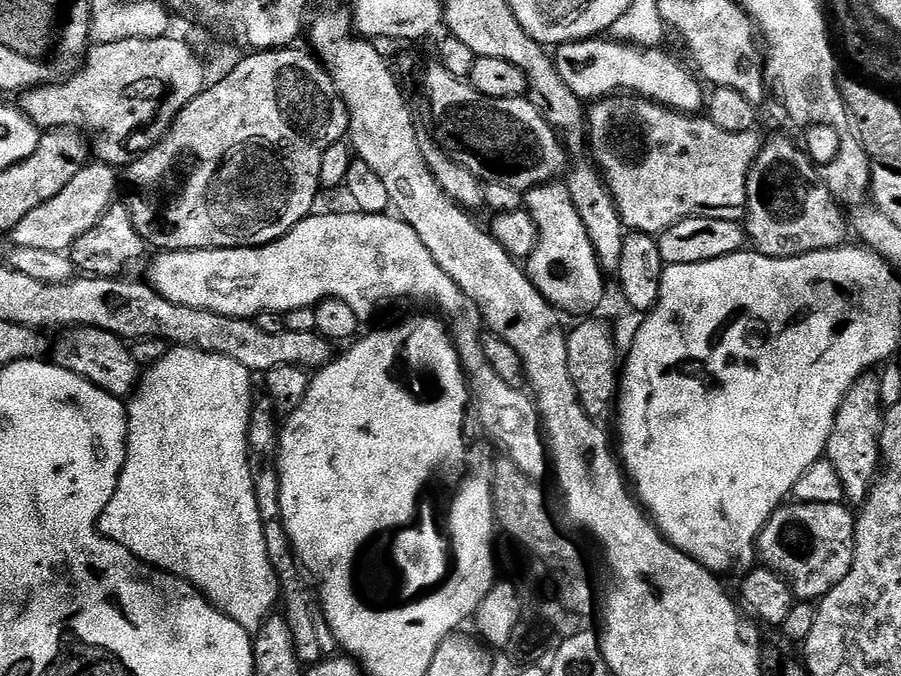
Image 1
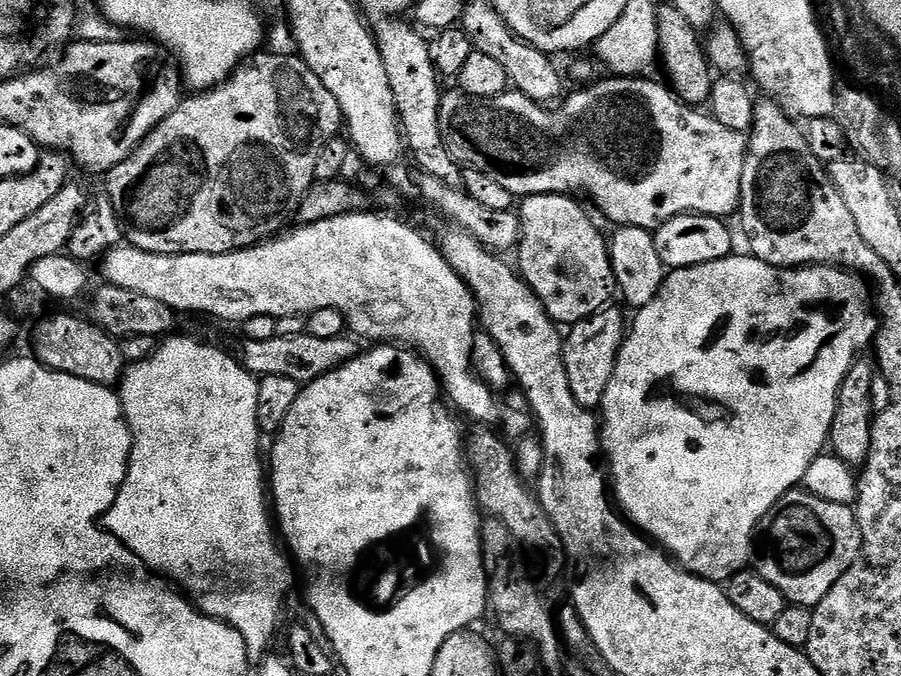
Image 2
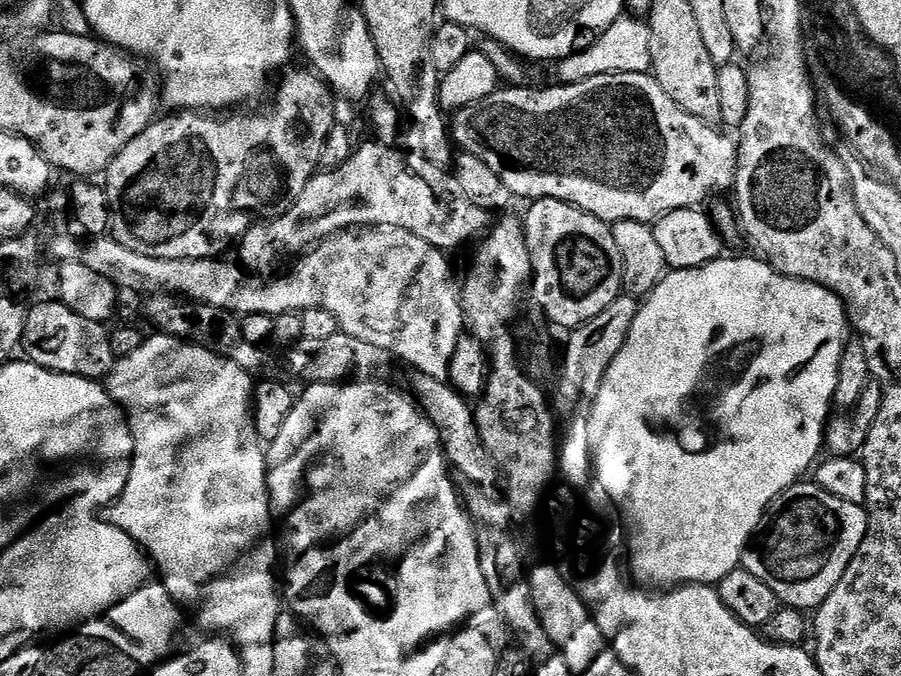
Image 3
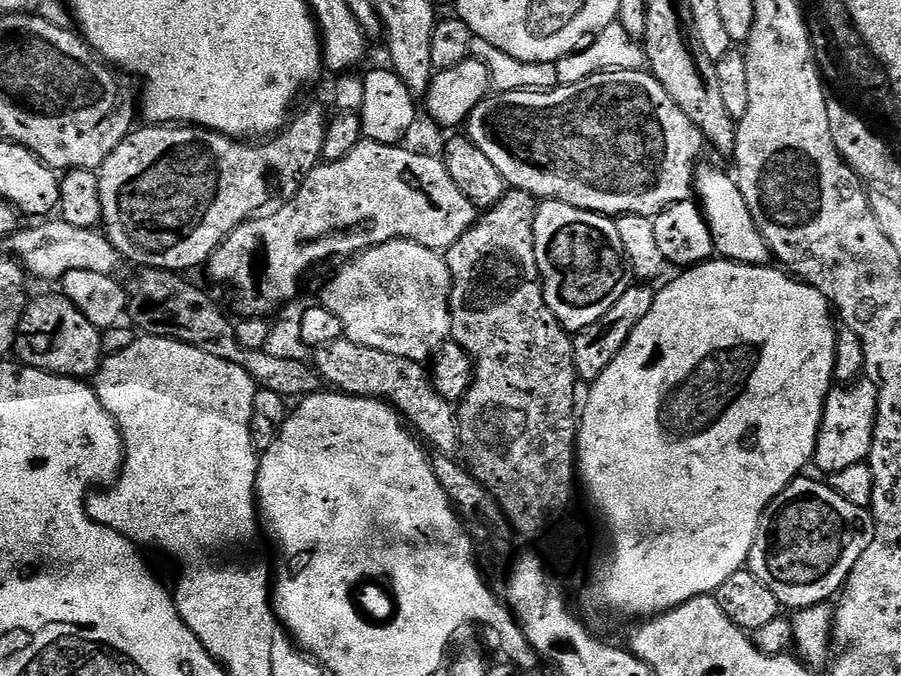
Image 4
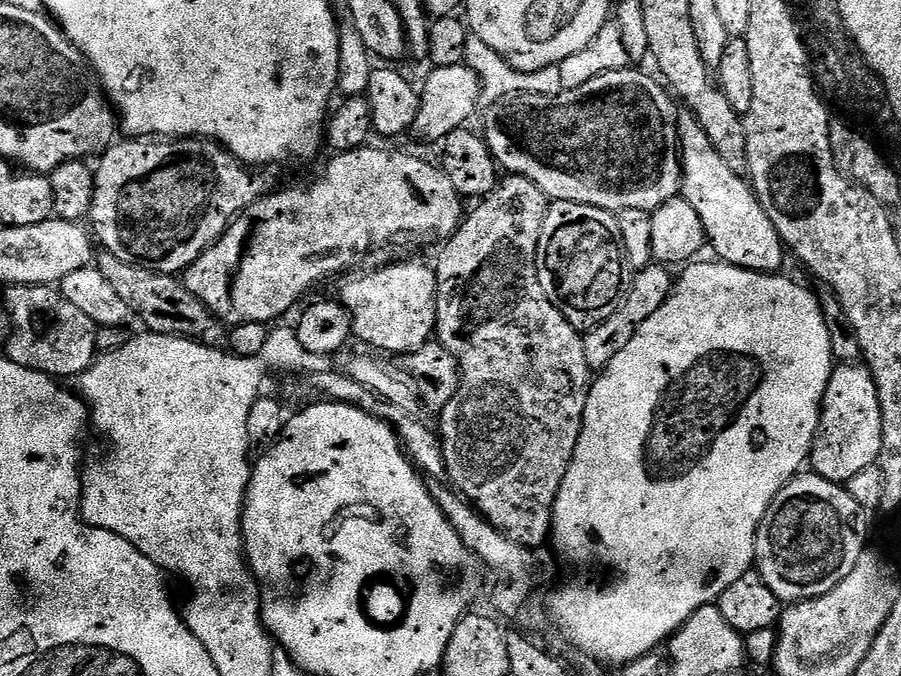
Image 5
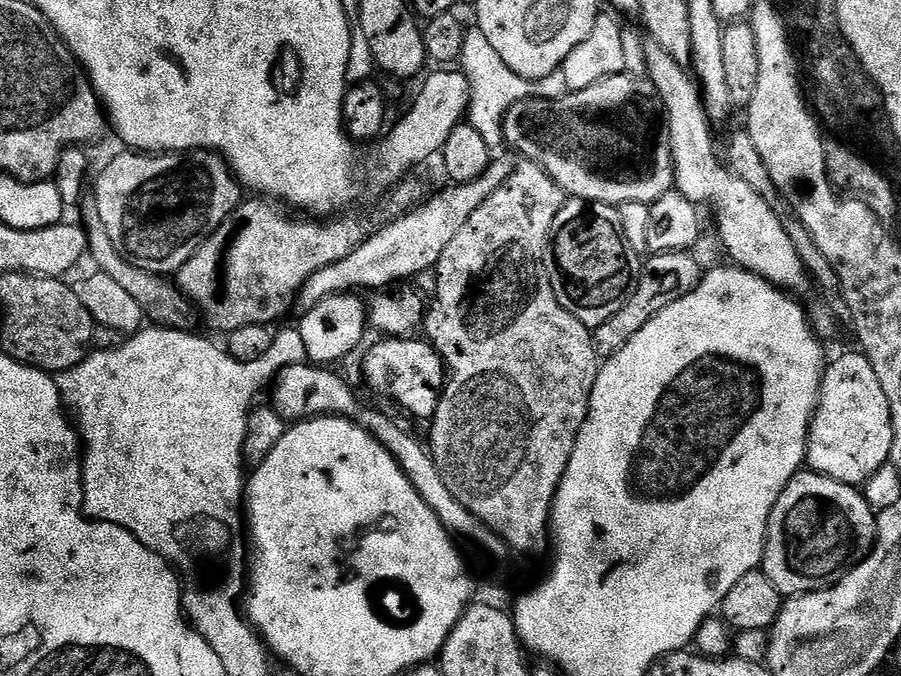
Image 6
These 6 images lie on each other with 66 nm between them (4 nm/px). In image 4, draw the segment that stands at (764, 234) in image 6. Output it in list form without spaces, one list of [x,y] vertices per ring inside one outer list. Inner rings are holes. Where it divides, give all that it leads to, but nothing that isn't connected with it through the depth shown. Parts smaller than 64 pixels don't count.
[[[701,167],[694,181],[694,192],[697,197],[700,195],[698,204],[703,211],[704,221],[710,226],[713,249],[723,259],[732,260],[736,264],[758,264],[764,266],[769,263],[768,243],[764,241],[764,235],[760,233],[760,224],[750,214],[750,206],[746,202],[746,198],[741,194],[740,187],[737,186],[735,179],[729,173],[727,176],[726,173],[719,172],[716,168]]]

